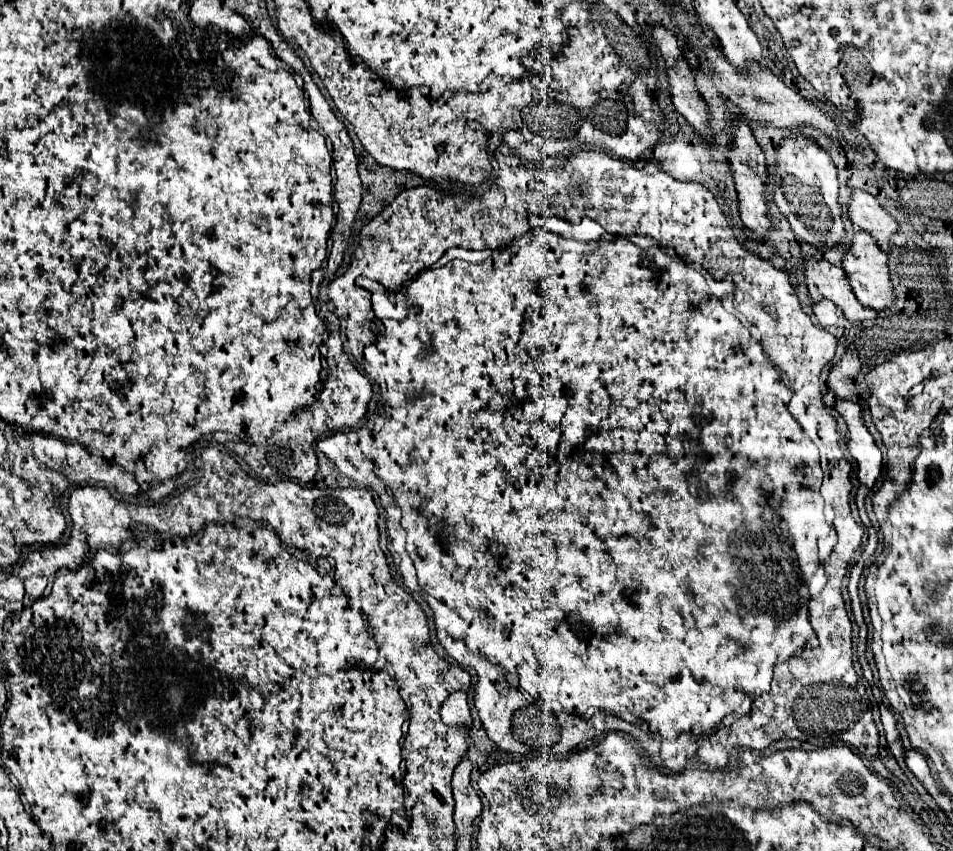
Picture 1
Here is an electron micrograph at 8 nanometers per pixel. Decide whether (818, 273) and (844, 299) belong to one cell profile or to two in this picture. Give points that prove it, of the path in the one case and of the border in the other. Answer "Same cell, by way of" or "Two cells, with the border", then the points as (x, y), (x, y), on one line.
Same cell, by way of (833, 282)

